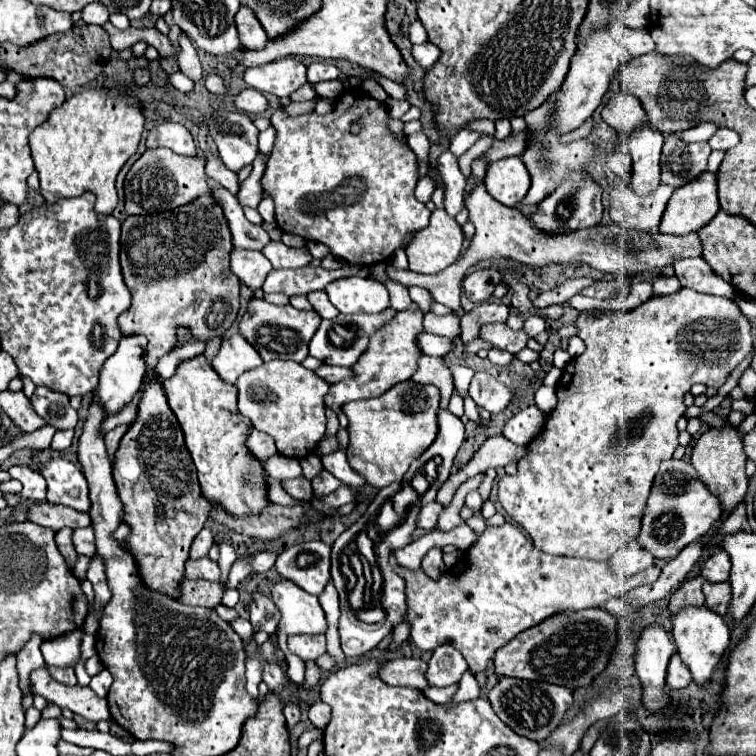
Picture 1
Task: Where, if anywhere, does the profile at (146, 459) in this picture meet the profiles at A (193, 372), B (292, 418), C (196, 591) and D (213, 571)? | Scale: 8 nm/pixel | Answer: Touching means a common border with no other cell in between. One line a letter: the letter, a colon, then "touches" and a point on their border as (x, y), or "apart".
A: touches (186, 445)
B: apart
C: touches (177, 587)
D: touches (184, 567)

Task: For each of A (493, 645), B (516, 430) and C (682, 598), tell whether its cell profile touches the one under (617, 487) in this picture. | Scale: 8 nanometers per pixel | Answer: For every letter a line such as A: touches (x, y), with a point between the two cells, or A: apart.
A: touches (554, 554)
B: touches (541, 429)
C: apart

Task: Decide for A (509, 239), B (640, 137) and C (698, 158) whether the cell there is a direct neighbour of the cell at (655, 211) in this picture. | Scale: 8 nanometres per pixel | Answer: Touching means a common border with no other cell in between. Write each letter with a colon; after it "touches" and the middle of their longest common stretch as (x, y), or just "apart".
A: touches (637, 229)
B: touches (641, 195)
C: touches (667, 185)

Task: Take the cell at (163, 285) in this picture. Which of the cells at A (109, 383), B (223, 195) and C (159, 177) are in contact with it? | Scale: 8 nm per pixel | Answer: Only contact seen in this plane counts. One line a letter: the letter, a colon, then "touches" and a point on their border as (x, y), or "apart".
A: touches (145, 349)
B: touches (224, 217)
C: touches (169, 209)

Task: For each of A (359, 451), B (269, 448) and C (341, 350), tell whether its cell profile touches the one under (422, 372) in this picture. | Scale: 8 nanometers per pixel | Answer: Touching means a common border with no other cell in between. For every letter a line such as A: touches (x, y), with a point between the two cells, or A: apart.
A: touches (432, 385)
B: apart
C: apart

